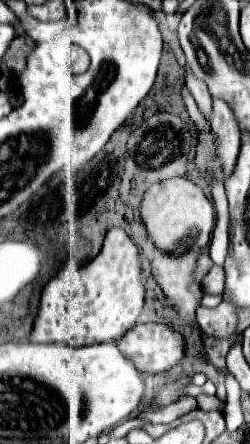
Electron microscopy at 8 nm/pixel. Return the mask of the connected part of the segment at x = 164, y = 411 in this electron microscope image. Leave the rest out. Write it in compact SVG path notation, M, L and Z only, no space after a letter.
M187 396L187 398L181 398L173 404L169 404L169 406L159 406L155 410L149 410L139 418L145 422L151 422L151 424L169 424L169 422L181 418L183 414L191 412L193 408L197 408L197 402L195 402L195 398Z

